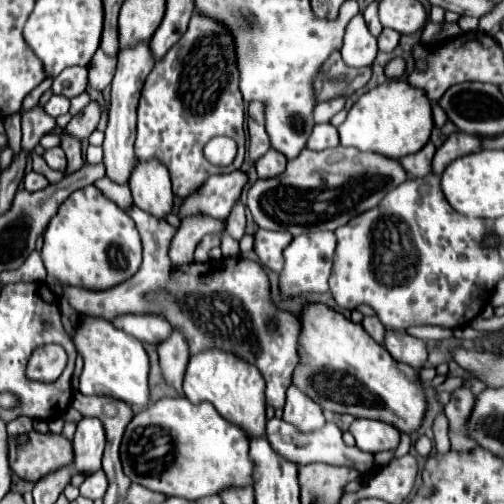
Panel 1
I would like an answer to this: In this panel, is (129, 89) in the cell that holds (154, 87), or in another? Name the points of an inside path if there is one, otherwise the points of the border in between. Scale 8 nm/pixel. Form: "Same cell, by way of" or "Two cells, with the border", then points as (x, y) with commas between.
Two cells, with the border (137, 159), (134, 151), (137, 108), (141, 90), (148, 75), (154, 69), (155, 62)

